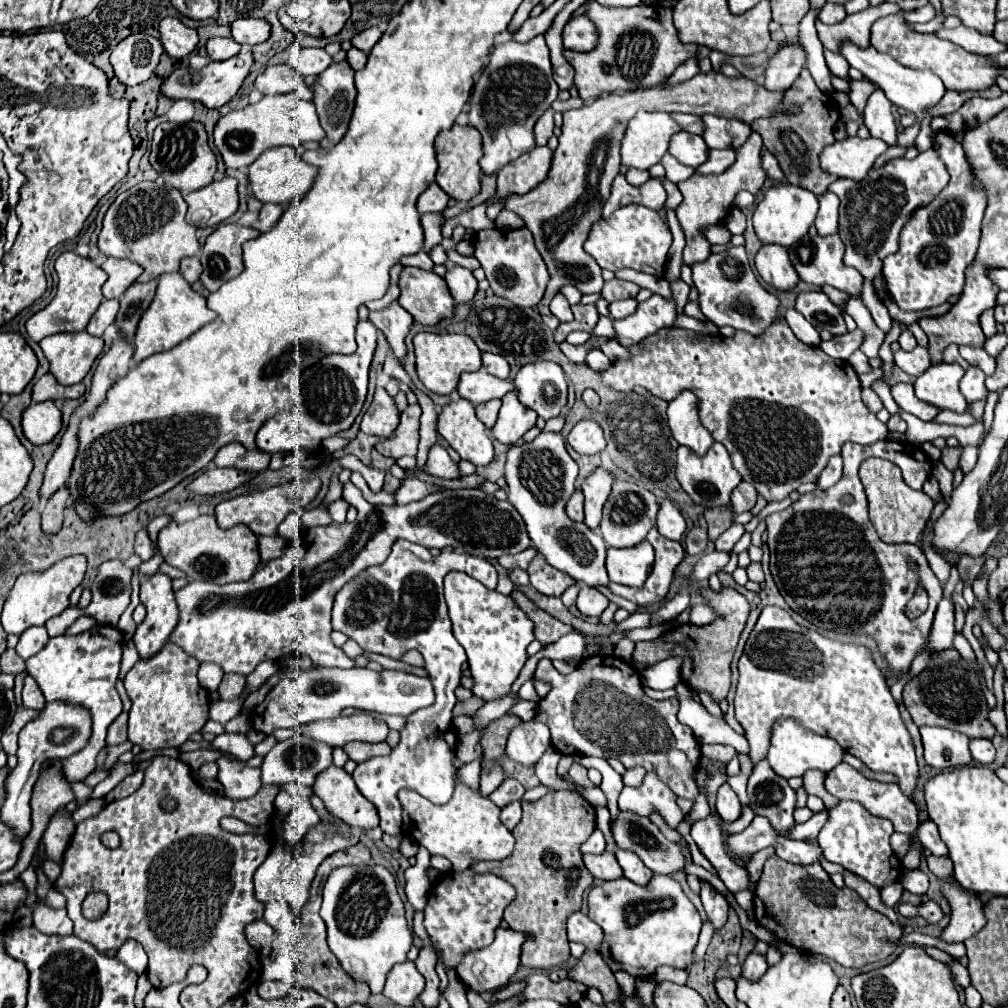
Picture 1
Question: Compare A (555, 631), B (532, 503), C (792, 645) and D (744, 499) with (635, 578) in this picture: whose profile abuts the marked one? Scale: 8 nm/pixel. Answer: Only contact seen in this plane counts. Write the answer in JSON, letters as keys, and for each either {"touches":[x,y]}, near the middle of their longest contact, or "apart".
{"A":"apart","B":{"touches":[606,567]},"C":"apart","D":"apart"}

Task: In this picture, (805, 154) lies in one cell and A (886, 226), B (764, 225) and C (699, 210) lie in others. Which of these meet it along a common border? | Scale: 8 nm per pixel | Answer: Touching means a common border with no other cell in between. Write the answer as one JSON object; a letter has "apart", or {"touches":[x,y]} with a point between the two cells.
{"A":{"touches":[831,183]},"B":{"touches":[803,187]},"C":{"touches":[759,135]}}

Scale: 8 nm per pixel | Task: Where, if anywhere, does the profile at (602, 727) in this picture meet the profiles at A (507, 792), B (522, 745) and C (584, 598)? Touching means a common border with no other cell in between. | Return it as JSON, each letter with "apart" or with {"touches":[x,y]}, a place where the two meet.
{"A":"apart","B":{"touches":[546,726]},"C":"apart"}

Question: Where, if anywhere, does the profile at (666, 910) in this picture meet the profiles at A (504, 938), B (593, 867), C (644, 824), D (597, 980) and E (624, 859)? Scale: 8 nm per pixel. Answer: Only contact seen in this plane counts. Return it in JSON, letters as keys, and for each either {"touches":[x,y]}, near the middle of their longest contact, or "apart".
{"A":"apart","B":{"touches":[611,879]},"C":{"touches":[661,874]},"D":{"touches":[605,962]},"E":{"touches":[638,883]}}

